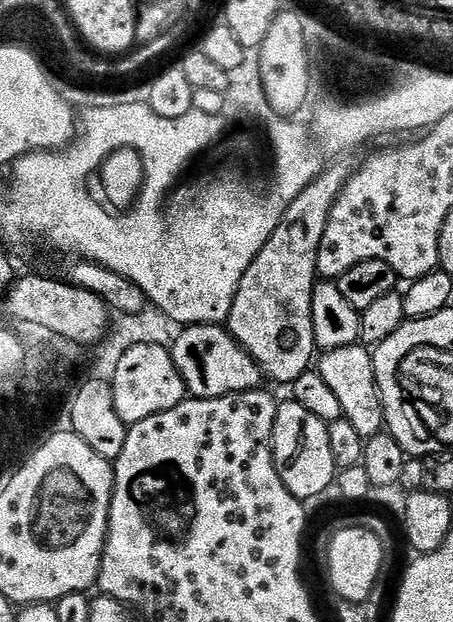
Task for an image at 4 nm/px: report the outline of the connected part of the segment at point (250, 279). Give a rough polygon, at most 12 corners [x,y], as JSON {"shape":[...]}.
{"shape":[[340,163],[286,209],[227,330],[291,385],[317,358],[312,294]]}

